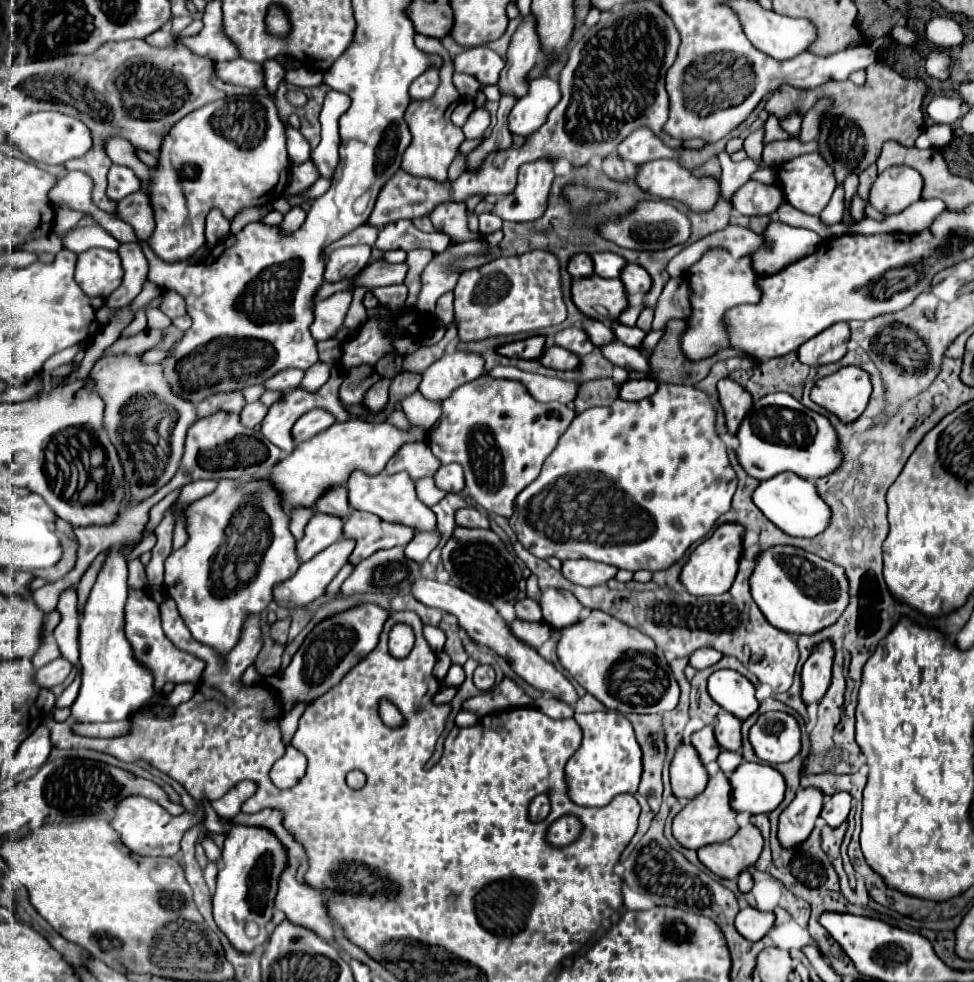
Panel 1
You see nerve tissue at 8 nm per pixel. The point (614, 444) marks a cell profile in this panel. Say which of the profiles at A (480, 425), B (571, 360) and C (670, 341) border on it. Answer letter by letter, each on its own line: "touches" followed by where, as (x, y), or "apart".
A: touches (541, 465)
B: apart
C: touches (676, 383)

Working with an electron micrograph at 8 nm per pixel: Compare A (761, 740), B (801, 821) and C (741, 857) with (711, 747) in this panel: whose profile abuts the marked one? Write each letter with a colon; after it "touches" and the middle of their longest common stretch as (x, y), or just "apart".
A: apart
B: apart
C: apart

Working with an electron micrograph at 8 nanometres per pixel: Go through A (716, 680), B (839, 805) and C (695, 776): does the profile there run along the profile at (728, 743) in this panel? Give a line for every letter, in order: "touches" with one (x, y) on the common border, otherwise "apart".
A: touches (732, 714)
B: apart
C: apart

